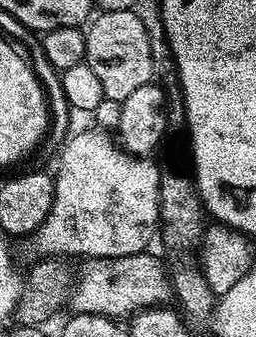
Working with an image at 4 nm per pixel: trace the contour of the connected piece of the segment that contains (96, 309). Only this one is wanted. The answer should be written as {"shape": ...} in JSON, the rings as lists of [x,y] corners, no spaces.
{"shape":[[[150,251],[135,253],[132,256],[115,259],[92,259],[84,270],[83,277],[78,277],[70,297],[70,307],[75,312],[97,314],[112,318],[127,318],[132,314],[170,301],[173,296],[173,284],[163,273],[159,260],[150,256]]]}

